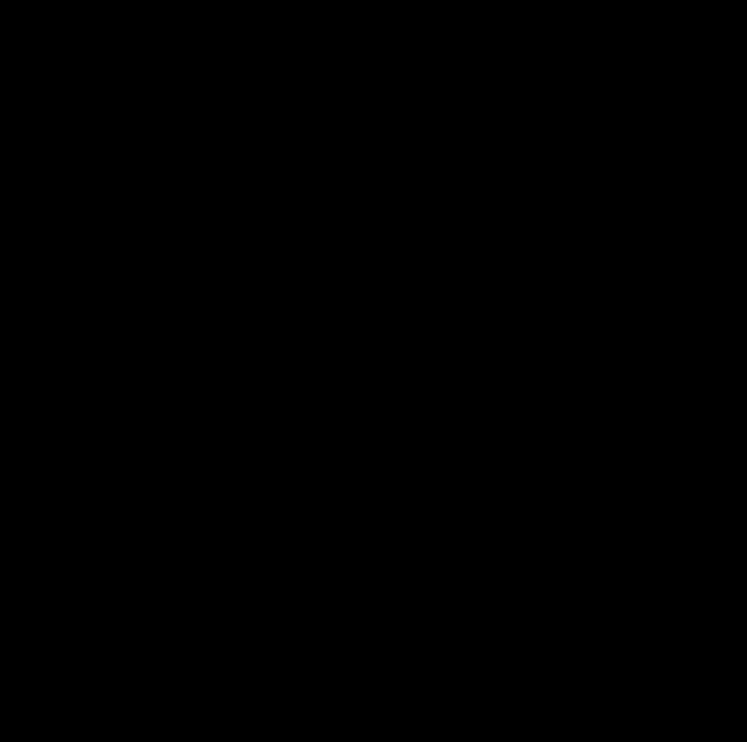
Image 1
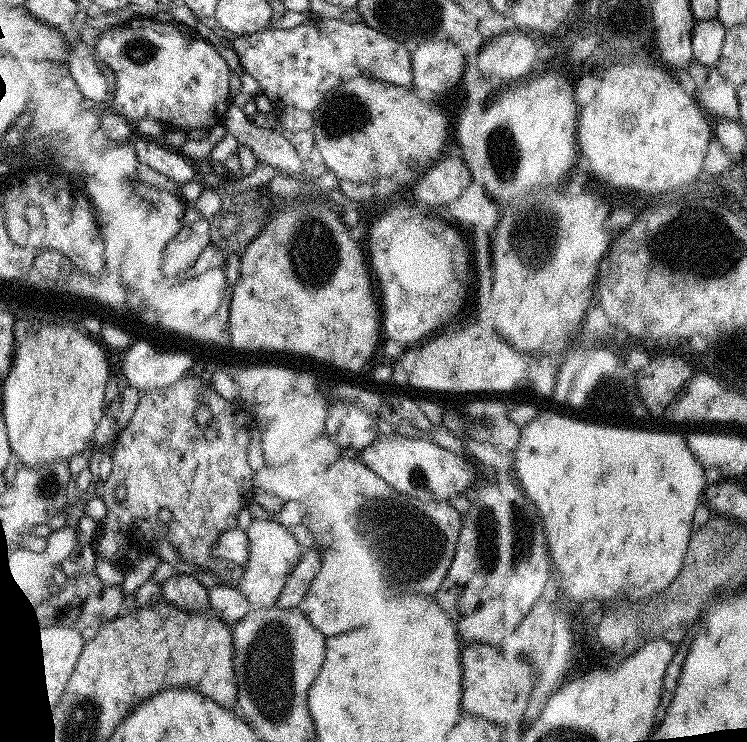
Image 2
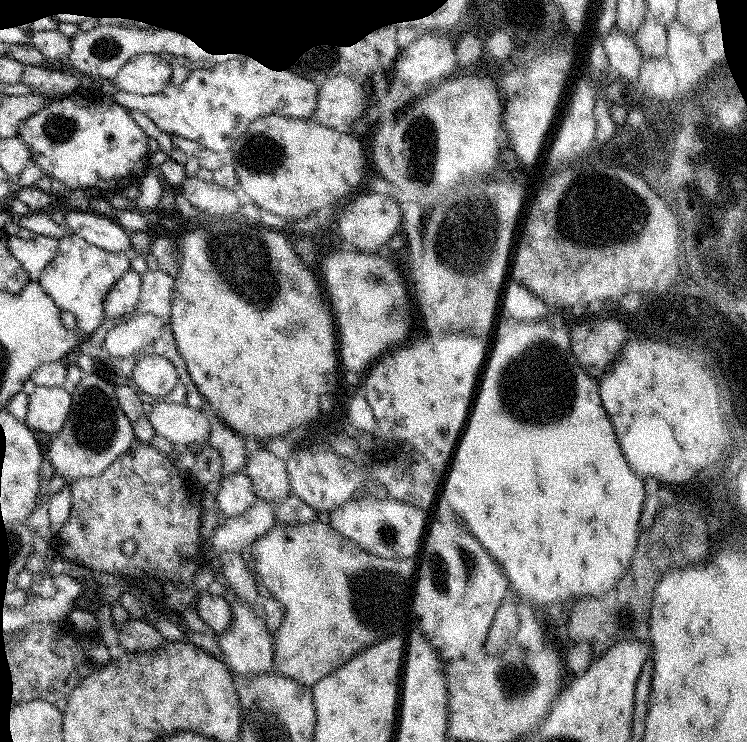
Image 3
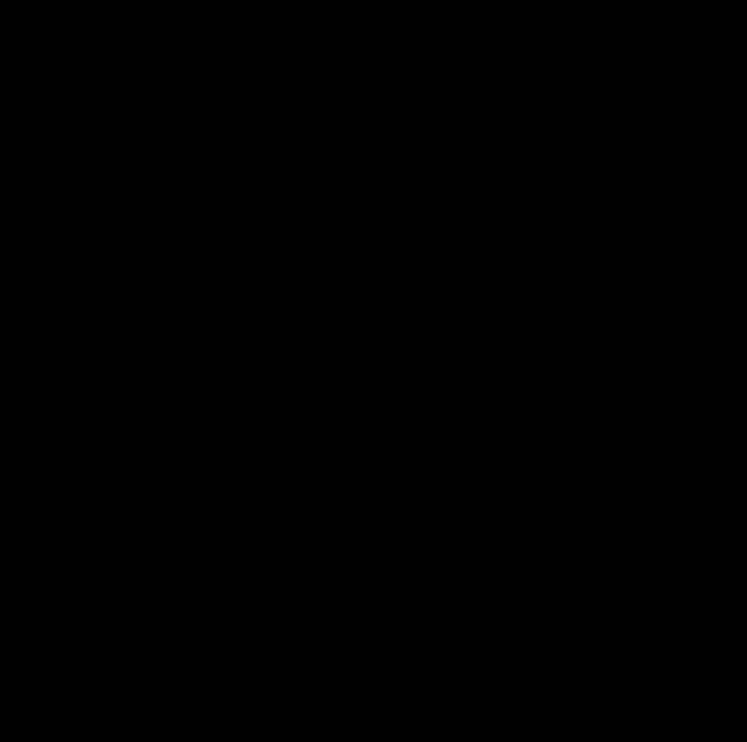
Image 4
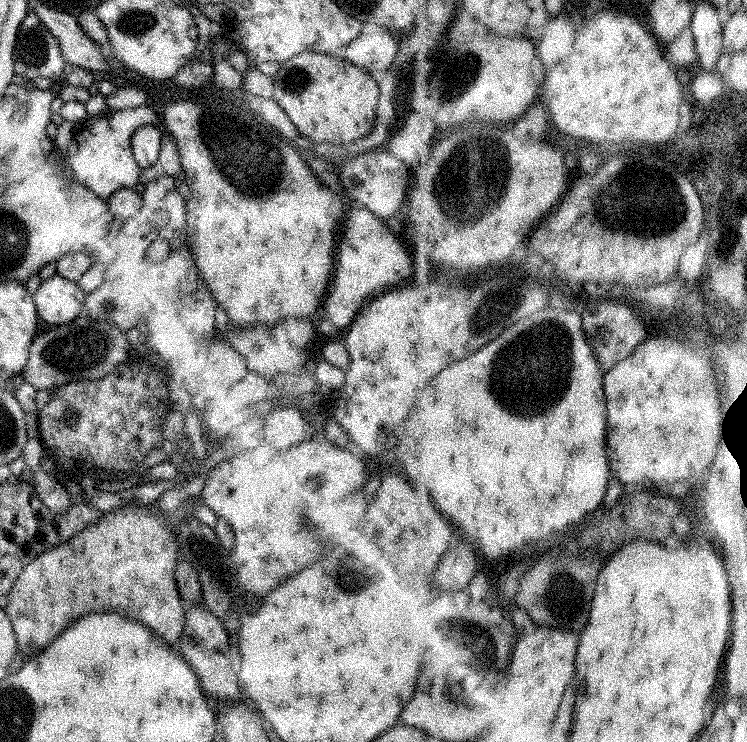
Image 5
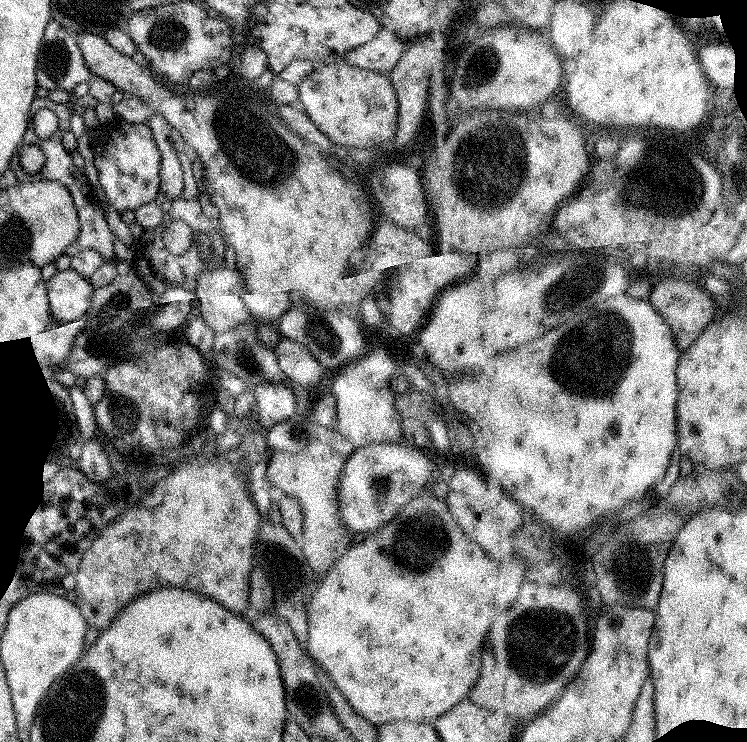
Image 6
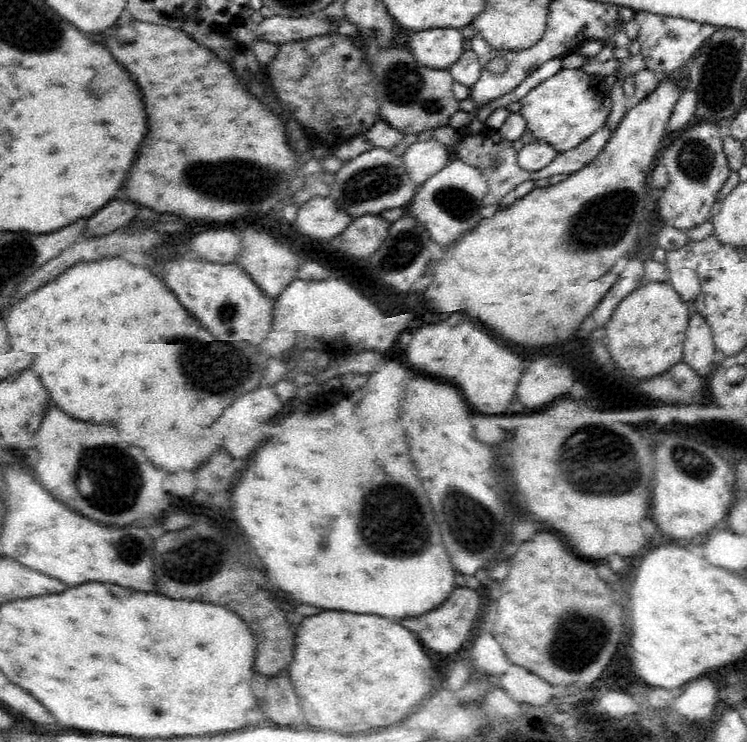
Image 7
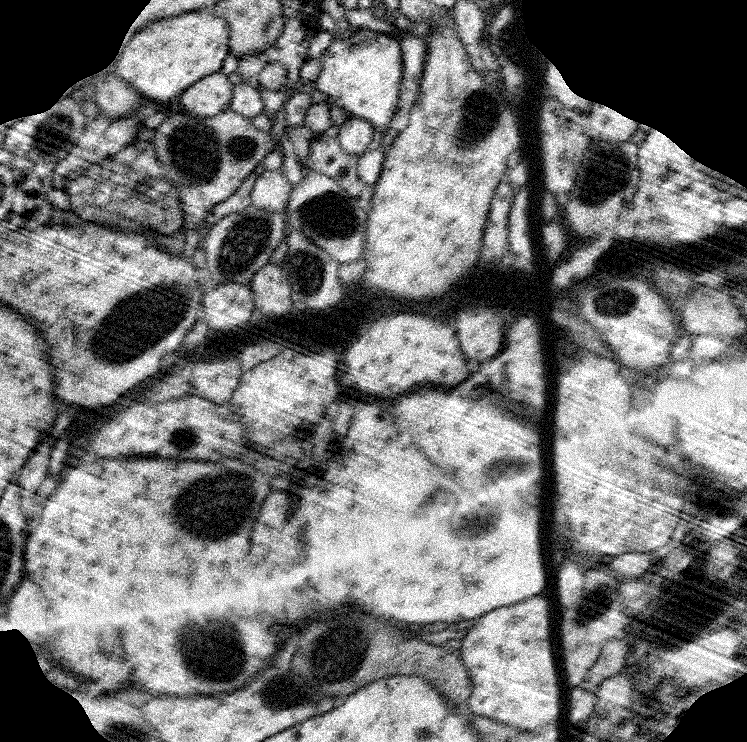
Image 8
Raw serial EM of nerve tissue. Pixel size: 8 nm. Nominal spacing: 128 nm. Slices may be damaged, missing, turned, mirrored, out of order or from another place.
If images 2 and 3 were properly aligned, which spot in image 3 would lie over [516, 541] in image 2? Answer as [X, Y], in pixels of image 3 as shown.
[471, 572]

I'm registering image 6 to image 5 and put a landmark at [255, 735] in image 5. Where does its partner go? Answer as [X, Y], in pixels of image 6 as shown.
[321, 719]

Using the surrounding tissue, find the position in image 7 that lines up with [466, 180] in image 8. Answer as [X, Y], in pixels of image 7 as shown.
[586, 257]

